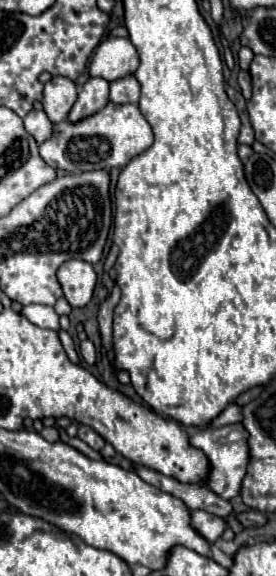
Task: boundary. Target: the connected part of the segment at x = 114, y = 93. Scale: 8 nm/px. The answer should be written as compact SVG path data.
M133 75L111 83L111 101L113 103L137 103L139 101L139 83Z

